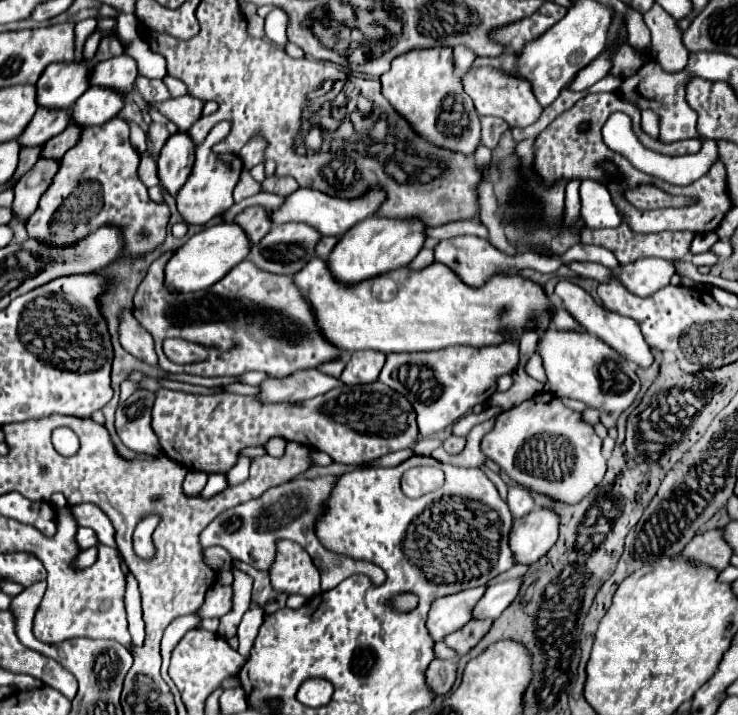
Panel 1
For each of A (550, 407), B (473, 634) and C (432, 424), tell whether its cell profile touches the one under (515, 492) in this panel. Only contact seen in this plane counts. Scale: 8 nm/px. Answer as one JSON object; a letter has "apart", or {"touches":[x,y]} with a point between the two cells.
{"A":{"touches":[523,486]},"B":"apart","C":"apart"}

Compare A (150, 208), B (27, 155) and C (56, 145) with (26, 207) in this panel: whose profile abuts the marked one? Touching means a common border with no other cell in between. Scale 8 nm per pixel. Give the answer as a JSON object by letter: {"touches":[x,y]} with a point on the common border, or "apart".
{"A":{"touches":[44,192]},"B":{"touches":[26,172]},"C":{"touches":[49,158]}}

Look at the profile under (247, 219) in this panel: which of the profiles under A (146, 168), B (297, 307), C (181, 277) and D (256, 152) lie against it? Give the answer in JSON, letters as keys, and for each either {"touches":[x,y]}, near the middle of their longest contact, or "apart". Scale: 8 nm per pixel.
{"A":"apart","B":"apart","C":{"touches":[243,231]},"D":"apart"}

